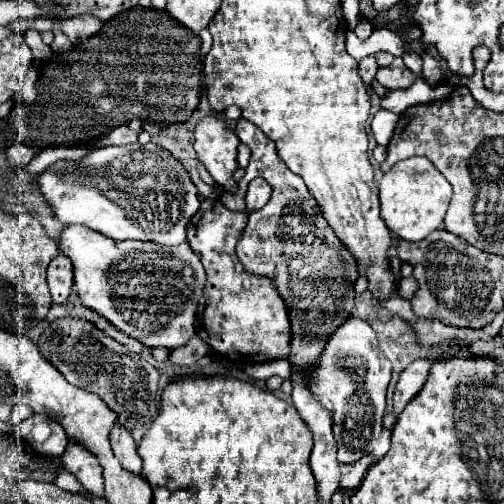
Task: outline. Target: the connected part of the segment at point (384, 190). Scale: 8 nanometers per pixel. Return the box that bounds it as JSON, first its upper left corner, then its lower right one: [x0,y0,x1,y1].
[380,157,450,241]

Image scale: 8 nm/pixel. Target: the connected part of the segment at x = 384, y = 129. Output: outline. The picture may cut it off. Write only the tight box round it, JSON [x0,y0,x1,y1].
[370,109,398,147]

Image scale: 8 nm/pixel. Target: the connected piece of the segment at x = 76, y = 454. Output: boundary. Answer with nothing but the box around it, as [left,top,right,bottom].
[62,441,104,497]

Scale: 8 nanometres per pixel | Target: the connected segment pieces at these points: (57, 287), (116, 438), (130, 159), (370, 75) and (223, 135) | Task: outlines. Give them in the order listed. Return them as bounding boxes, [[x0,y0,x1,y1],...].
[[48,255,74,305],[110,425,142,475],[36,141,200,245],[358,57,378,87],[194,117,240,193]]

